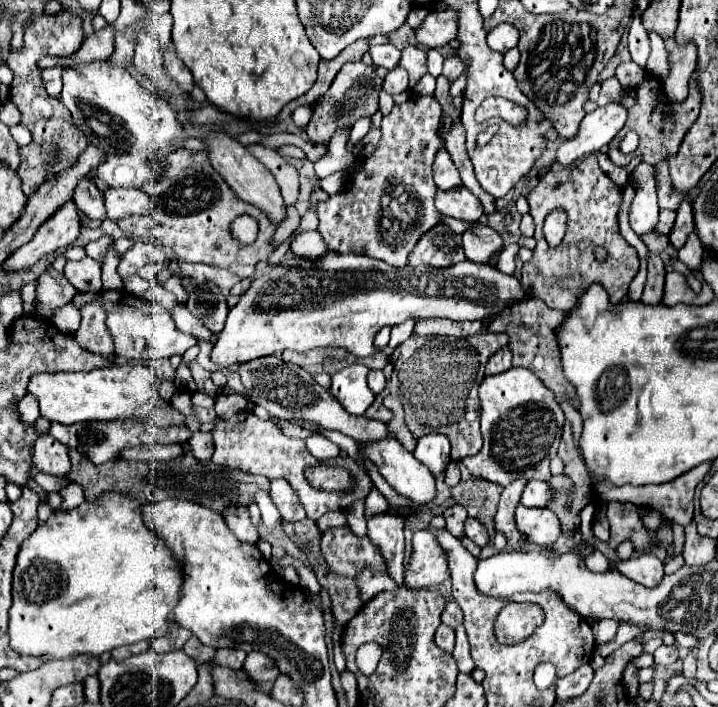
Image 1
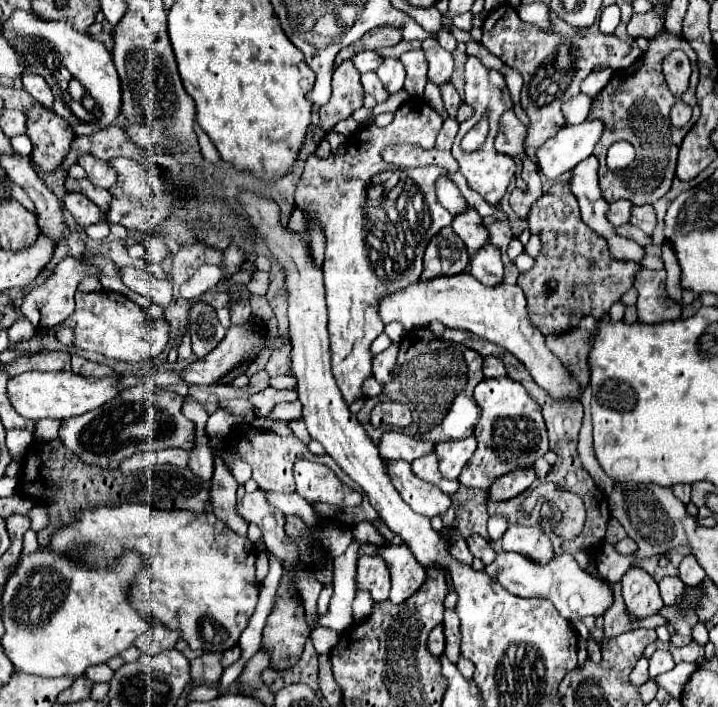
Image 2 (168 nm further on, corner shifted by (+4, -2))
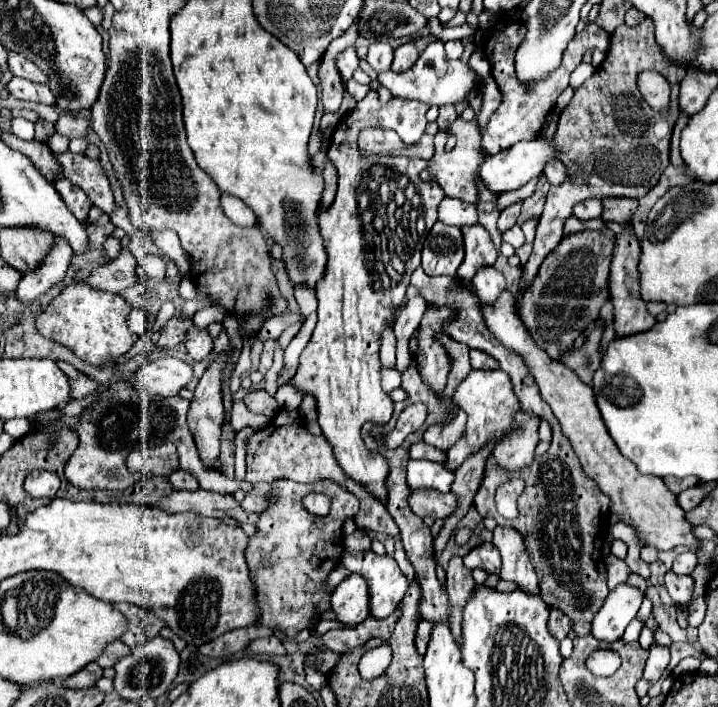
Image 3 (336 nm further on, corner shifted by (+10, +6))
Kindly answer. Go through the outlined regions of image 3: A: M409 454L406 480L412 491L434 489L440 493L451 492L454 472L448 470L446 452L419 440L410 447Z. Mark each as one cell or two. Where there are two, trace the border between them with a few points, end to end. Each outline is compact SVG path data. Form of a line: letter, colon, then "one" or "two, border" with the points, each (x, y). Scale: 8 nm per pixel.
A: two, border (410, 459), (434, 460), (446, 466)

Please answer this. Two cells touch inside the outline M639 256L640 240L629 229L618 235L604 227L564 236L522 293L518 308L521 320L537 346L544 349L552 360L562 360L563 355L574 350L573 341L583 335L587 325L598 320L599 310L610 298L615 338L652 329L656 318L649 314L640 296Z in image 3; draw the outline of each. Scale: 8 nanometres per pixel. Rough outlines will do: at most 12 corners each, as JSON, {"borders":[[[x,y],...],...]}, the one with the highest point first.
{"borders":[[[615,233],[564,236],[518,308],[552,360],[610,299]],[[616,235],[608,283],[615,338],[649,331],[640,240]]]}

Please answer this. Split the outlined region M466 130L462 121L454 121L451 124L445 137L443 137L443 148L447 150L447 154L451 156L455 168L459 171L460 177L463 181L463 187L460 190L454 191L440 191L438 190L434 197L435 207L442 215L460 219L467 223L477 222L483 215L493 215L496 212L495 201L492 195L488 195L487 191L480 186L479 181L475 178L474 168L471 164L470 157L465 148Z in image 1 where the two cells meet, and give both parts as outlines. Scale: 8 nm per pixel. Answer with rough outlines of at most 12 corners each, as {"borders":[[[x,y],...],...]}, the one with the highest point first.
{"borders":[[[454,121],[443,148],[451,156],[464,187],[483,204],[484,213],[496,212],[492,195],[480,186],[465,148],[466,130]],[[464,186],[438,190],[434,204],[442,215],[476,223],[480,199]]]}

